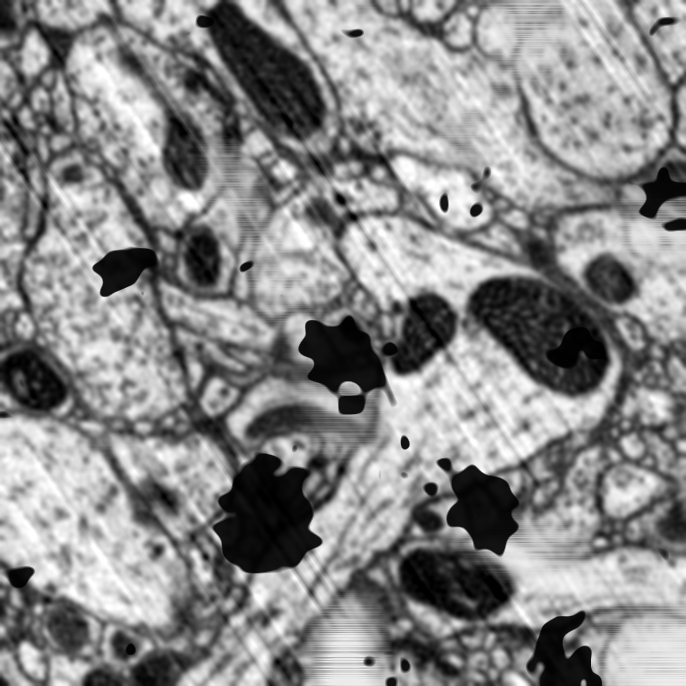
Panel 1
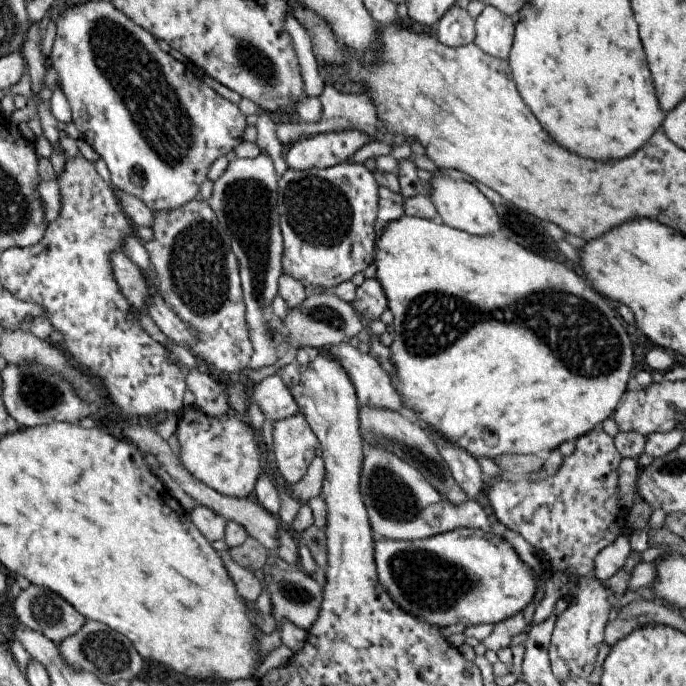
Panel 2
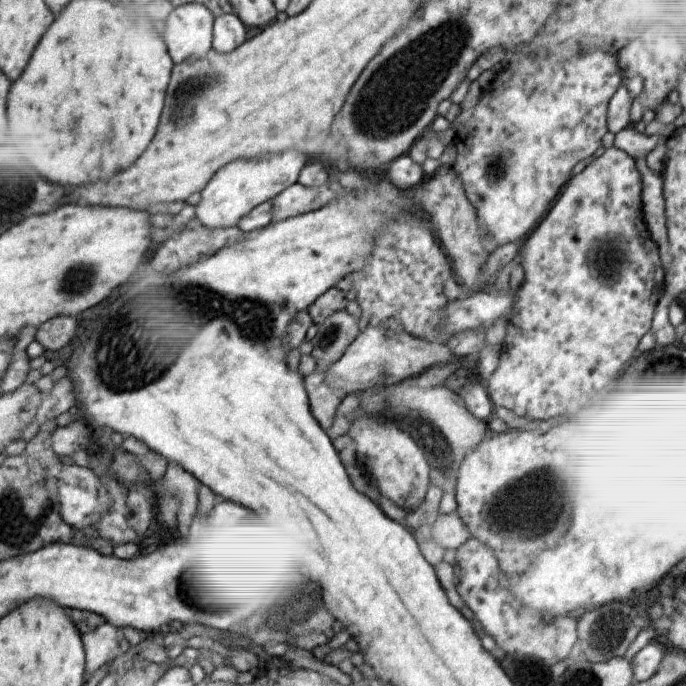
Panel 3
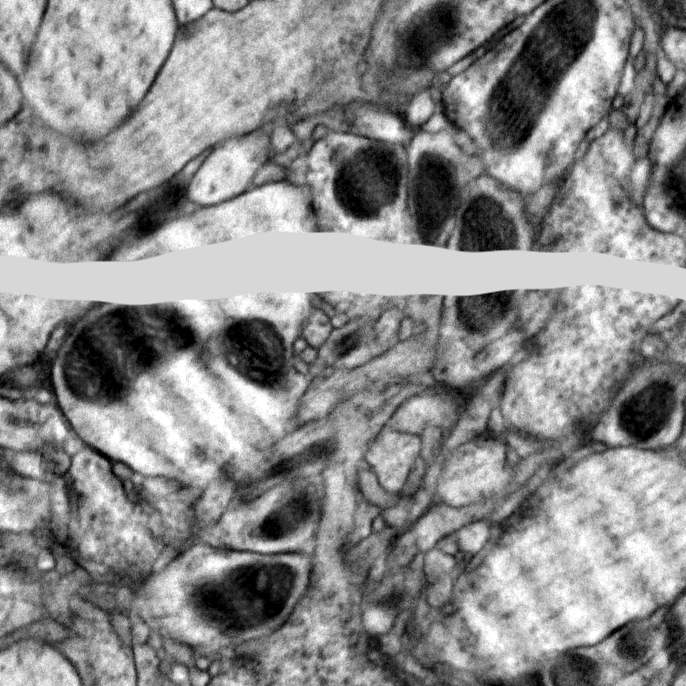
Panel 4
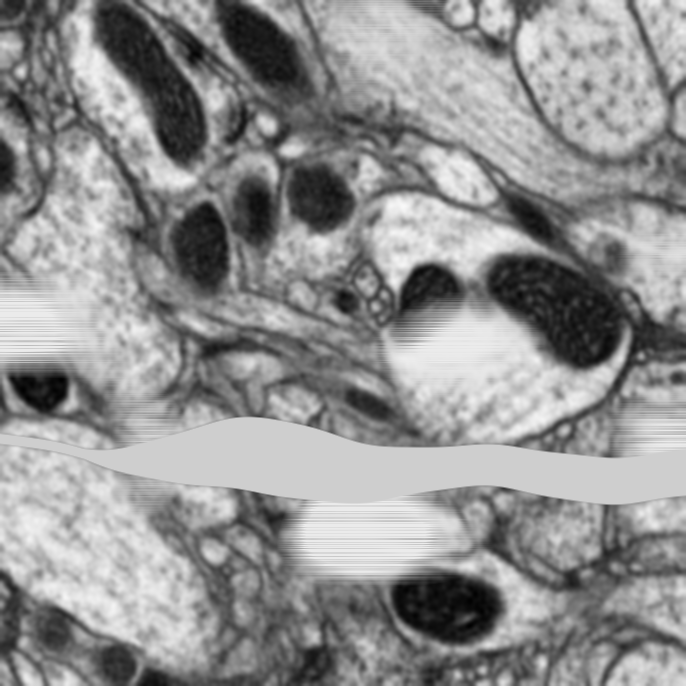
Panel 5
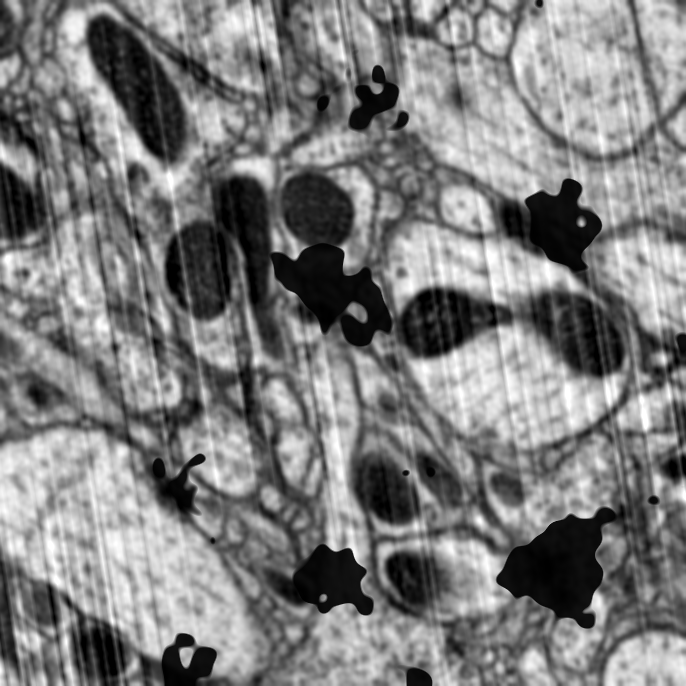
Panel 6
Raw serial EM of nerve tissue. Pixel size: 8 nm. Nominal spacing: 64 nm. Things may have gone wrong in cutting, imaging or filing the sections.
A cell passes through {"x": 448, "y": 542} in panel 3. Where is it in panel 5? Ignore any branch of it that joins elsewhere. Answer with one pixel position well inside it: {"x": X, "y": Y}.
{"x": 214, "y": 551}

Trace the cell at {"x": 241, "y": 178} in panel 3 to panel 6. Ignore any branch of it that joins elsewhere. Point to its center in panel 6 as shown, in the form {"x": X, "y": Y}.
{"x": 461, "y": 207}

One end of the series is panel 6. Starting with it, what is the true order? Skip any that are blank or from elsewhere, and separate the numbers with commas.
6, 2, 4, 5, 1, 3

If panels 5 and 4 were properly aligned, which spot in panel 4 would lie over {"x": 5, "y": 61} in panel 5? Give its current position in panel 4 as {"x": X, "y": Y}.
{"x": 682, "y": 62}

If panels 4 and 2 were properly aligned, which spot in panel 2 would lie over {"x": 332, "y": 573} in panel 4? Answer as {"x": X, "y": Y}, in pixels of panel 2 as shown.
{"x": 353, "y": 563}

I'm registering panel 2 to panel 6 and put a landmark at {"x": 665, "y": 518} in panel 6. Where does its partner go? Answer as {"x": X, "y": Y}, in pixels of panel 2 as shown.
{"x": 665, "y": 518}

